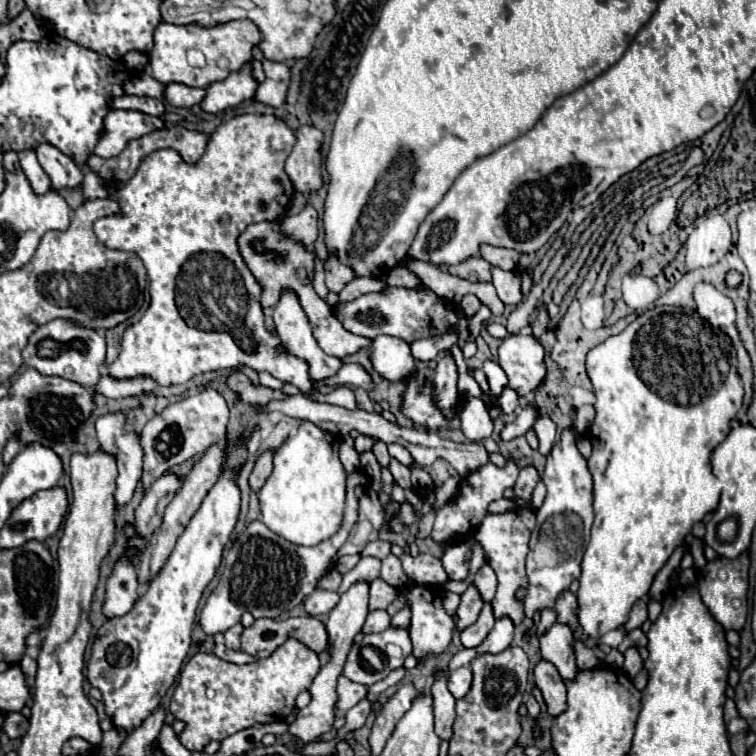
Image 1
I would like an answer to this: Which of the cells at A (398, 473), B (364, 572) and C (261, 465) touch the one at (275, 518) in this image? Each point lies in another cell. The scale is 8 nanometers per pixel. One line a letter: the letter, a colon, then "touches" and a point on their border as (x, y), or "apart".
A: apart
B: apart
C: touches (270, 472)

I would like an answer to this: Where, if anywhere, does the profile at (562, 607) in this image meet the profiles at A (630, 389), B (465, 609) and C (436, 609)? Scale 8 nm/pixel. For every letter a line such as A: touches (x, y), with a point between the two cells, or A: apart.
A: touches (577, 611)
B: apart
C: apart

